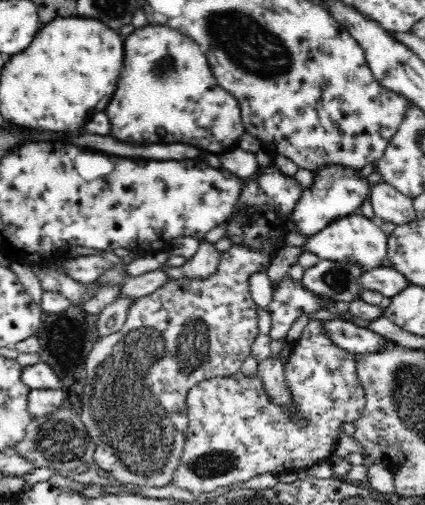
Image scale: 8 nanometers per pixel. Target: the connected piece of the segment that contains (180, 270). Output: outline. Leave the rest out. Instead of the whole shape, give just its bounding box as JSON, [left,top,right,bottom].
[158,239,220,280]

